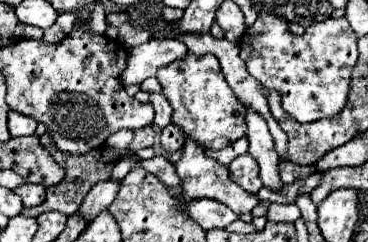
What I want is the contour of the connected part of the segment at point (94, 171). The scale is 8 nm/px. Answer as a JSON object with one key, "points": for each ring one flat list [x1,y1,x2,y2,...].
{"points":[[43,134,41,136,41,144,47,148,47,152,53,156,53,160,65,170,65,178,57,184,57,186,51,186,47,188,47,196,45,196,45,202,41,202,39,206,33,206,33,208,23,208,21,214,25,216,39,216,43,212,49,212,49,210,57,210,65,216,71,216,77,212,77,206,81,204,81,200,85,198,85,194,97,184,97,182,103,182,103,180,109,180,109,174,111,174,111,168,115,166,117,158,113,158,113,154,109,154,109,150,105,150,105,146,99,146,99,148,93,148,89,150,87,154,81,154,81,156,69,156,69,154,61,154,59,150,53,150,51,152,51,138,49,134]]}

